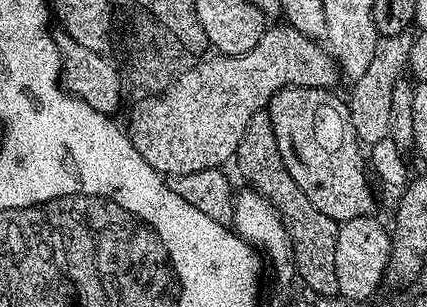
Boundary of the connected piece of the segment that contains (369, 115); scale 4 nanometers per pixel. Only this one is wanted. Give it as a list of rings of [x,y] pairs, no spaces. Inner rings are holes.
[[[410,33],[398,34],[395,38],[383,38],[373,52],[373,60],[369,60],[369,68],[350,87],[349,109],[353,128],[357,132],[360,143],[370,148],[377,140],[385,140],[389,134],[389,104],[392,103],[393,84],[405,74],[407,61],[411,51]]]

